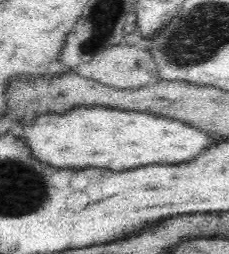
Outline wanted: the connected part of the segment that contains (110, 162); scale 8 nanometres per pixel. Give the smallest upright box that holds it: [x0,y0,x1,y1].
[22,107,212,171]

